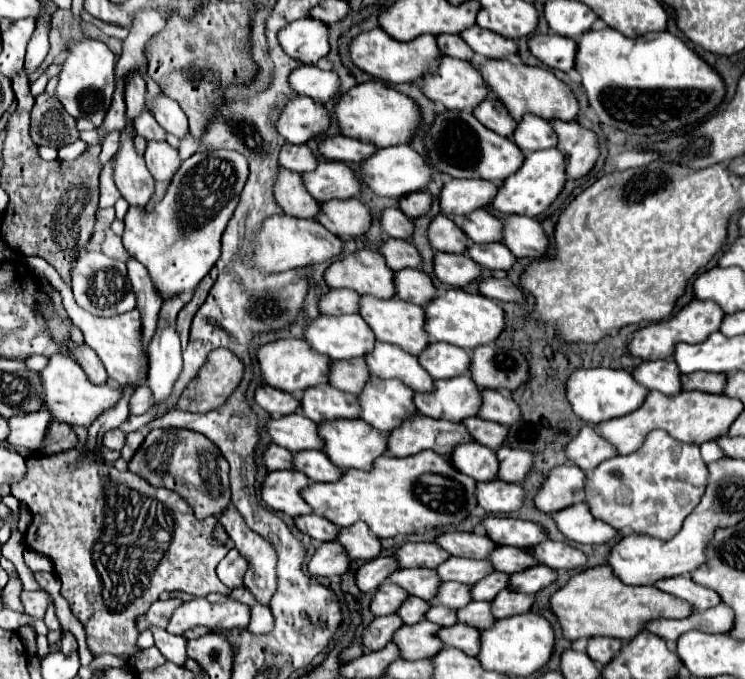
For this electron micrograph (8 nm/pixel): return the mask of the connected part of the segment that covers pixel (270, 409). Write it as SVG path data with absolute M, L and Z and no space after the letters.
M261 385L255 391L255 403L263 407L271 417L283 417L289 413L295 413L299 407L297 395L273 389L269 385Z

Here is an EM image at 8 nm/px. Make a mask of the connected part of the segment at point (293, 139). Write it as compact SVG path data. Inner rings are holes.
M297 95L283 107L275 127L287 143L307 143L329 127L329 113L311 97Z

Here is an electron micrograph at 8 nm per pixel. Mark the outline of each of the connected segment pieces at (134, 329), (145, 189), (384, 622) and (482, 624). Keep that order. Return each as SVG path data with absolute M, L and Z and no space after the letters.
M55 273L55 277L47 277L47 279L61 293L63 307L65 307L69 319L83 331L85 343L99 355L99 359L103 361L103 365L105 365L105 369L109 373L109 379L119 381L121 387L141 381L145 377L145 373L147 373L147 363L141 357L143 355L143 345L141 345L141 319L139 319L139 311L133 309L133 311L127 311L127 313L121 313L121 315L115 315L115 317L91 315L91 313L87 313L85 309L81 309L75 303L71 287L65 285L65 281L57 273Z
M127 119L127 127L121 131L119 139L119 151L113 157L113 179L129 205L145 207L153 195L153 177L145 167L143 155L139 155L133 145L129 135L131 127L133 121Z
M385 615L385 617L375 617L361 635L361 643L365 649L375 651L385 647L391 641L391 635L403 625L403 621L397 615Z
M471 601L469 605L461 607L457 611L457 621L475 629L489 629L495 617L491 615L491 607L485 601Z

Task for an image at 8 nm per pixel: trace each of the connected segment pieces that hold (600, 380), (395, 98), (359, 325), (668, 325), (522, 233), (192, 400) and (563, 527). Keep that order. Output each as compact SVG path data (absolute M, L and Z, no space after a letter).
M577 369L565 383L565 397L571 405L571 411L585 423L597 425L599 421L623 417L639 409L647 397L647 389L633 381L631 373L625 369Z
M369 81L341 93L335 105L335 121L339 125L341 135L345 137L369 141L375 147L389 147L407 143L411 139L411 133L419 123L419 109L403 93L383 85L381 81Z
M319 315L303 327L305 341L329 359L351 359L367 355L375 337L361 315Z
M693 299L677 315L673 315L669 319L663 319L659 323L649 323L643 329L637 329L635 335L633 335L633 339L629 341L627 349L629 349L629 353L633 357L645 359L645 361L667 359L673 353L673 345L679 343L679 341L685 341L685 343L701 343L701 341L705 341L713 331L719 329L723 315L725 313L721 311L721 307L717 307L717 303Z
M507 215L503 219L503 243L515 257L539 259L547 251L547 237L537 219Z
M213 349L197 377L185 387L175 409L207 413L221 407L243 377L241 361L229 349Z
M575 503L553 513L553 521L557 529L575 543L605 543L617 535L613 527L597 521L585 503Z

